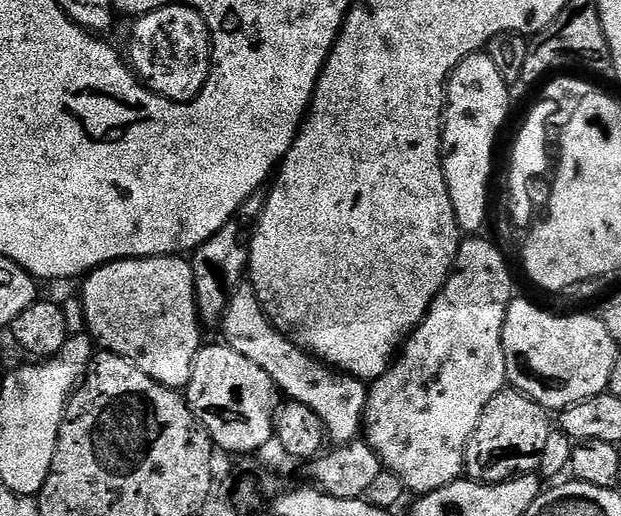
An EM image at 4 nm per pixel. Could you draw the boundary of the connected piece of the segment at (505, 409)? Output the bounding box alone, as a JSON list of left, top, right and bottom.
[465,389,552,483]

